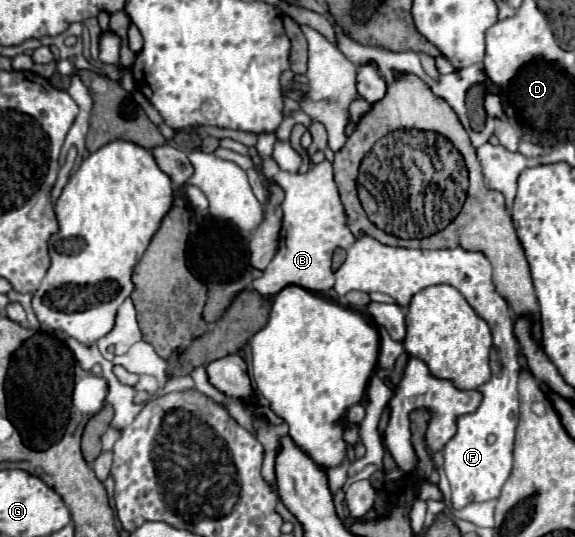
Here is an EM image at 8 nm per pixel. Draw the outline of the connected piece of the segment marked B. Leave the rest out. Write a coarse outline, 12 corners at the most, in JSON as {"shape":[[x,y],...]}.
{"shape":[[255,149],[285,191],[281,247],[253,289],[327,293],[333,251],[355,241],[329,161],[305,175]]}

